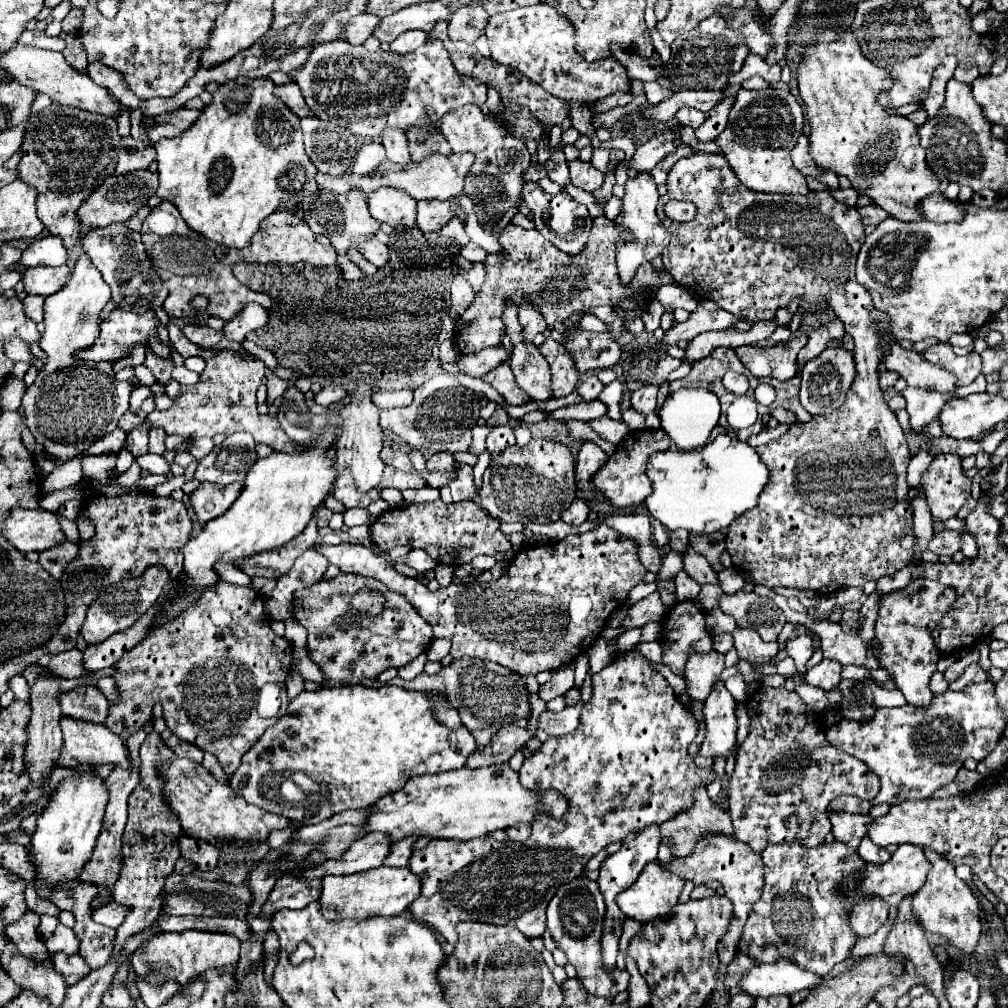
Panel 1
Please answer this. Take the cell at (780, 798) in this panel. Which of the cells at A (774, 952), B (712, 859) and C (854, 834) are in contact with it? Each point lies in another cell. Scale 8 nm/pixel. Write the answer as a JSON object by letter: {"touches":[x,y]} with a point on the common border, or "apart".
{"A":{"touches":[791,842]},"B":{"touches":[747,844]},"C":{"touches":[829,820]}}

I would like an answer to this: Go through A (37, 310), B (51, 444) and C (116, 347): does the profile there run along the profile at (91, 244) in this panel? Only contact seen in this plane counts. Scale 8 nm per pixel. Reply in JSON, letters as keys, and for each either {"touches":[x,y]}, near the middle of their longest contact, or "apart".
{"A":"apart","B":{"touches":[98,271]},"C":{"touches":[133,311]}}

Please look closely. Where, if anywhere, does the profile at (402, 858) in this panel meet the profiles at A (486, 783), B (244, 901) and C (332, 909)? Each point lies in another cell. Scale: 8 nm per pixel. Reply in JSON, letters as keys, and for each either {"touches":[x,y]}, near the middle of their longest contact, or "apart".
{"A":{"touches":[405,837]},"B":"apart","C":{"touches":[394,866]}}

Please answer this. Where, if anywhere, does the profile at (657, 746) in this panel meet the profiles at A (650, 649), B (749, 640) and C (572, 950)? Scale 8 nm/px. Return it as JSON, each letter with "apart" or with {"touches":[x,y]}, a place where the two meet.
{"A":{"touches":[644,656]},"B":"apart","C":{"touches":[553,895]}}

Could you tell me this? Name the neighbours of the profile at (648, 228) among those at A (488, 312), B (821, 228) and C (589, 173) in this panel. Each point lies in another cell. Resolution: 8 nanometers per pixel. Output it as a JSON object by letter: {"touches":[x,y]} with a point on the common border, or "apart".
{"A":{"touches":[616,264]},"B":{"touches":[663,224]},"C":"apart"}

